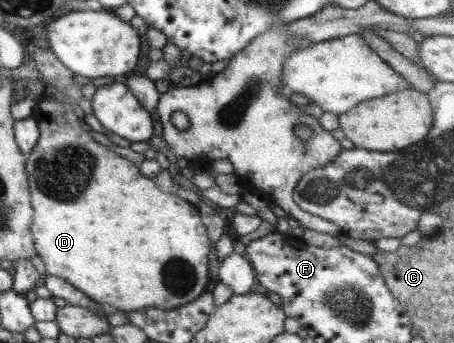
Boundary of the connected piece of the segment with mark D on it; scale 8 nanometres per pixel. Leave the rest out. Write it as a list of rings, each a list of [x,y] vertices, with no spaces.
[[[35,45],[32,53],[35,69],[44,84],[59,93],[43,97],[34,104],[31,117],[38,123],[38,138],[24,162],[33,209],[30,231],[45,274],[62,278],[91,301],[109,304],[117,311],[138,311],[147,306],[167,310],[195,300],[211,279],[207,271],[211,242],[197,207],[177,195],[159,190],[133,163],[97,143],[85,132],[68,104],[77,103],[82,97],[80,86],[72,80],[72,73],[49,49]]]

